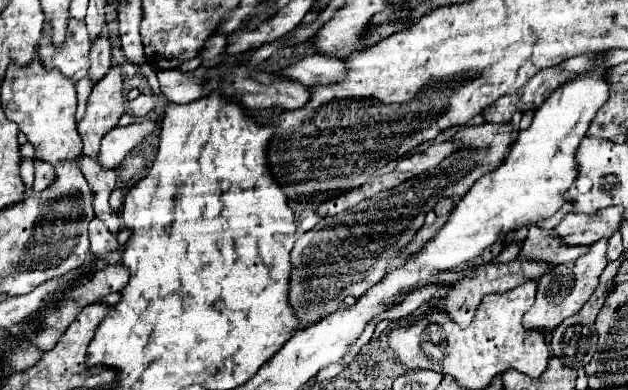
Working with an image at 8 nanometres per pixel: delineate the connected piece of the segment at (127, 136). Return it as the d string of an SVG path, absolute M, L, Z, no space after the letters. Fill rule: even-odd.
M145 118L129 126L113 128L113 132L105 134L101 142L101 150L97 156L99 166L115 168L125 158L125 154L129 154L135 146L139 146L155 130L157 130L157 118Z

